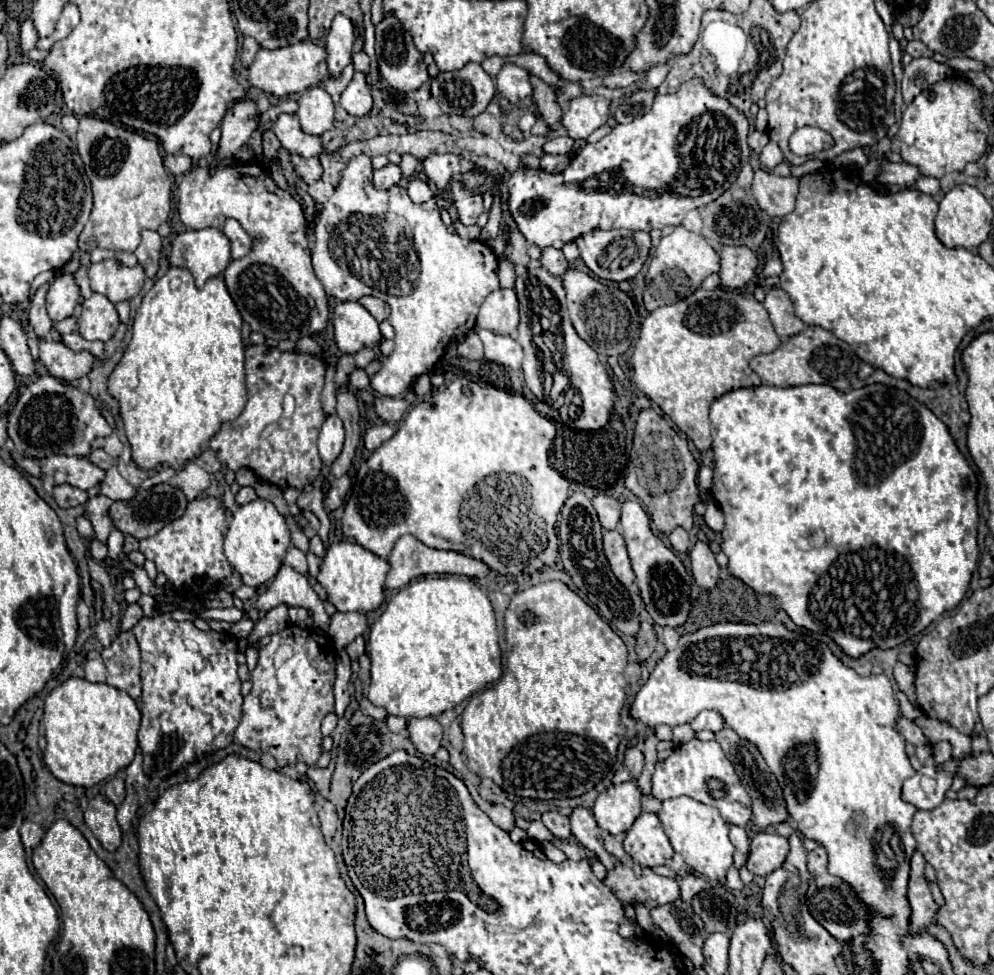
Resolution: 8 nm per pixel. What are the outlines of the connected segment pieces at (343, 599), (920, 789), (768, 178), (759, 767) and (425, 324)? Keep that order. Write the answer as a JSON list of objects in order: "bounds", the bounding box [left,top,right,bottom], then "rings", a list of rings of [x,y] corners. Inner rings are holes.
[{"bounds":[316,542,390,612],"rings":[[[336,542],[326,548],[326,556],[316,580],[324,586],[328,600],[338,612],[370,612],[376,610],[384,600],[384,578],[388,570],[390,566],[386,560],[364,550],[362,546],[352,542]]]},{"bounds":[902,766,956,810],"rings":[[[922,766],[912,778],[904,782],[902,798],[920,810],[932,810],[944,800],[954,776],[956,774],[944,772],[940,766]]]},{"bounds":[752,168,800,218],"rings":[[[760,168],[754,172],[752,194],[760,208],[772,218],[788,216],[788,212],[794,210],[798,192],[800,192],[798,178],[782,178]]]},{"bounds":[714,728,788,828],"rings":[[[722,728],[720,732],[716,732],[716,738],[714,738],[726,752],[728,760],[734,764],[736,768],[736,774],[740,776],[746,792],[750,794],[752,798],[752,810],[754,810],[754,816],[752,816],[752,822],[760,828],[768,828],[772,824],[780,824],[788,818],[788,812],[786,812],[786,804],[784,804],[784,798],[782,798],[782,790],[774,778],[774,774],[770,772],[770,768],[766,766],[764,758],[760,756],[760,752],[756,750],[754,744],[750,744],[748,740],[742,740],[734,730],[730,728]]]},{"bounds":[312,156,498,396],"rings":[[[354,156],[346,164],[332,198],[320,206],[312,266],[328,296],[358,300],[364,294],[372,294],[390,306],[390,324],[396,332],[394,350],[390,356],[378,356],[380,370],[370,376],[370,386],[382,396],[400,396],[418,376],[430,372],[450,340],[468,334],[474,328],[480,304],[498,288],[496,254],[484,242],[450,234],[440,220],[434,200],[414,204],[402,186],[392,186],[392,190],[374,188],[372,160],[368,156]],[[344,258],[358,258],[358,278],[350,272]]]}]

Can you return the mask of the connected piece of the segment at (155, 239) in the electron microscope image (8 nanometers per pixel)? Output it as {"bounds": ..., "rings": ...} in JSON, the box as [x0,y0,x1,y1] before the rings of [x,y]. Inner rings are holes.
{"bounds":[134,230,162,280],"rings":[[[144,230],[142,232],[142,242],[140,242],[140,246],[136,248],[134,254],[136,254],[140,266],[146,272],[146,280],[154,280],[156,278],[160,250],[162,250],[162,238],[158,236],[158,232]]]}

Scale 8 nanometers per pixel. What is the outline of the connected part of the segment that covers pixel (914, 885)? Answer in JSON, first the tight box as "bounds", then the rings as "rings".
{"bounds":[908,852,938,932],"rings":[[[914,852],[910,882],[908,882],[908,900],[912,906],[912,918],[910,918],[912,932],[926,930],[926,926],[936,920],[934,916],[938,910],[938,904],[934,904],[924,878],[924,864],[926,864],[924,856],[920,852]]]}

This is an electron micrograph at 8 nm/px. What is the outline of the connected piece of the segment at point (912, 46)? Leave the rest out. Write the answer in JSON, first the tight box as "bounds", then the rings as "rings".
{"bounds":[904,40,932,58],"rings":[[[910,40],[908,44],[906,44],[906,50],[904,52],[908,52],[912,58],[920,58],[920,56],[932,56],[932,52],[922,44],[922,42],[918,42],[918,40]]]}

